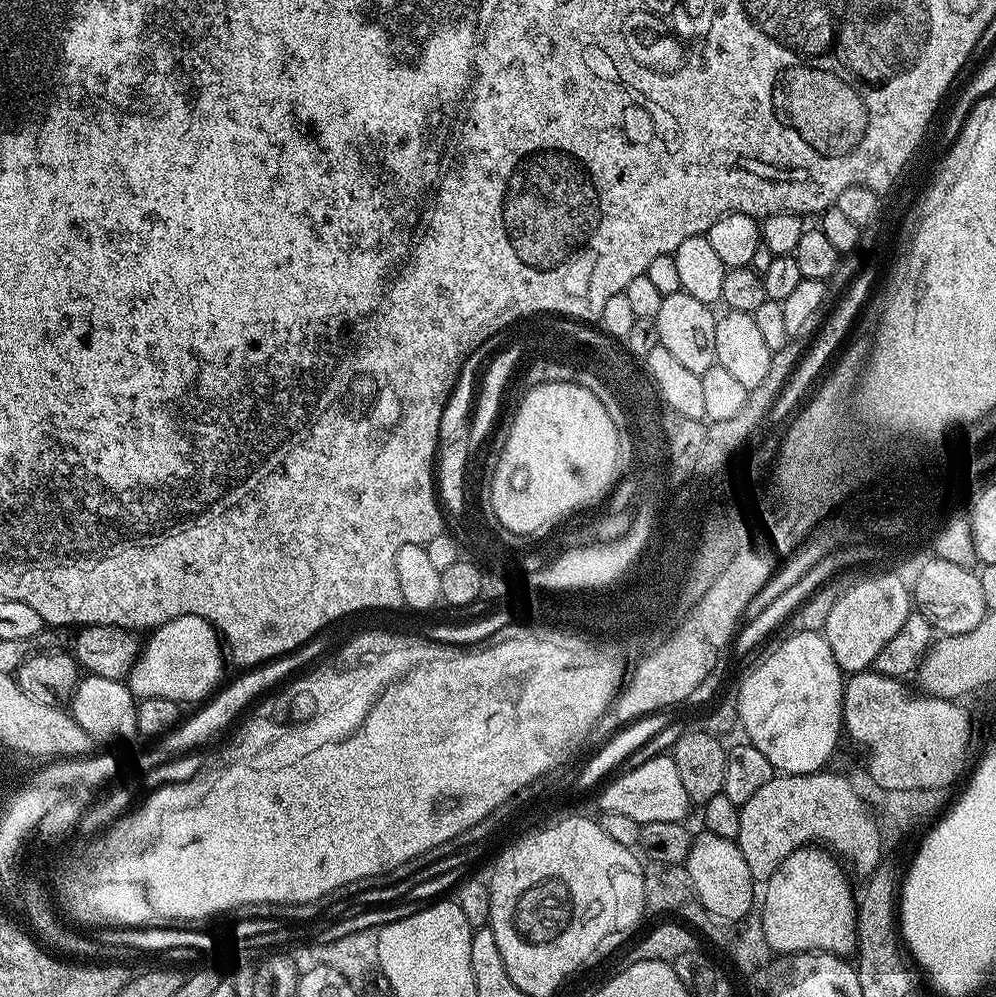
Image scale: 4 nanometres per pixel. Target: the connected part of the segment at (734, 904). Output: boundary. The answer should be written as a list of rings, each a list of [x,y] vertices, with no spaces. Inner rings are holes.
[[[701,831],[693,839],[686,869],[697,899],[711,913],[736,921],[753,911],[752,903],[755,900],[757,903],[758,888],[750,874],[750,866],[746,866],[746,858],[742,858],[742,850],[735,840],[718,838],[718,834]]]

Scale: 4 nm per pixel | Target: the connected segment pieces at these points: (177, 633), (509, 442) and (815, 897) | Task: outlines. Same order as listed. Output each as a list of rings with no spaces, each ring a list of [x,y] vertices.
[[[194,614],[179,616],[160,628],[151,629],[149,636],[152,637],[143,641],[142,651],[126,677],[128,689],[137,701],[166,698],[181,706],[196,706],[221,687],[225,679],[226,648],[221,633],[206,618]]]
[[[548,378],[540,385],[529,387],[525,392],[516,408],[516,417],[508,428],[504,449],[496,460],[496,466],[491,469],[494,514],[497,515],[498,522],[512,530],[536,529],[544,536],[540,526],[551,533],[553,529],[550,518],[564,516],[565,510],[580,508],[580,504],[592,510],[596,503],[606,500],[604,487],[610,482],[617,482],[618,432],[614,426],[614,418],[606,414],[606,406],[602,406],[602,402],[598,402],[598,398],[580,384],[552,382]]]
[[[809,846],[807,848],[799,848],[794,850],[794,854],[790,854],[790,858],[786,858],[786,862],[782,862],[774,870],[774,874],[763,885],[762,888],[762,904],[764,900],[764,909],[759,909],[758,915],[762,920],[762,927],[765,930],[766,942],[769,943],[773,953],[791,954],[794,952],[833,952],[836,956],[847,957],[849,953],[856,947],[856,909],[858,907],[857,897],[852,897],[852,888],[848,885],[849,873],[844,873],[845,865],[833,853],[825,850],[820,846]]]

